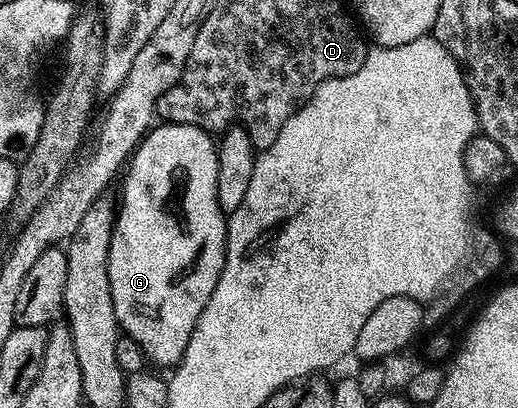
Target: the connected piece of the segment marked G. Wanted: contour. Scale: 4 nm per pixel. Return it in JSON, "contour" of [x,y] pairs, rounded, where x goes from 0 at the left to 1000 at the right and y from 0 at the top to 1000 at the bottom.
{"contour":[[[311,301],[301,311],[290,314],[288,324],[272,338],[270,355],[257,368],[247,397],[245,412],[239,417],[237,436],[241,446],[234,453],[234,502],[230,493],[230,510],[224,515],[218,534],[218,574],[214,576],[214,615],[207,635],[207,674],[214,684],[214,743],[222,743],[222,782],[226,784],[232,814],[243,826],[261,831],[261,841],[268,841],[268,850],[280,863],[282,877],[290,887],[295,885],[303,895],[326,895],[324,900],[340,897],[342,887],[349,882],[353,860],[361,850],[361,841],[369,831],[369,821],[376,811],[376,792],[384,782],[384,772],[392,762],[392,752],[400,752],[400,733],[407,733],[407,713],[415,713],[415,694],[423,694],[423,674],[434,652],[434,566],[438,559],[436,525],[427,520],[423,507],[423,488],[419,485],[419,431],[423,429],[423,409],[419,407],[419,355],[413,338],[398,326],[394,316],[376,311],[375,306],[336,306],[332,301]]]}

